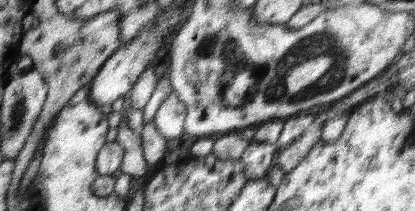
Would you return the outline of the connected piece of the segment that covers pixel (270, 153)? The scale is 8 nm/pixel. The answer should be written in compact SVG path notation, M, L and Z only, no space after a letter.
M255 143L244 150L240 157L243 165L243 174L248 180L258 180L267 177L268 173L274 167L275 158L278 153L276 144Z

